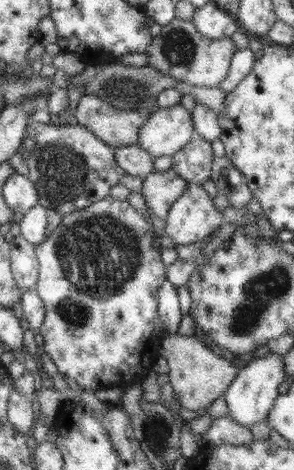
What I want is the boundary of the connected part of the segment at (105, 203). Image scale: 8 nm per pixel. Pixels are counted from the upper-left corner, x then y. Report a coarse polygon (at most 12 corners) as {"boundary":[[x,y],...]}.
{"boundary":[[111,197],[35,247],[38,332],[82,389],[165,337],[153,227]]}

